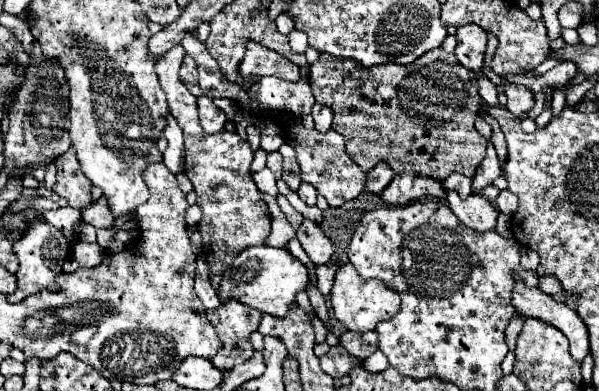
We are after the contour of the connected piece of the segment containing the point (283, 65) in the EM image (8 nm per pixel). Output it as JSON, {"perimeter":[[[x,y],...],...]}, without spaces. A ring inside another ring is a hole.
{"perimeter":[[[254,43],[254,57],[252,57],[252,51],[246,51],[246,57],[242,59],[238,71],[242,77],[274,75],[274,77],[286,79],[286,81],[298,81],[300,79],[298,65],[294,65],[290,59],[282,57],[276,51],[266,49],[260,43]]]}

